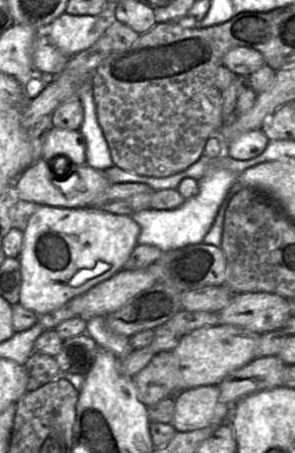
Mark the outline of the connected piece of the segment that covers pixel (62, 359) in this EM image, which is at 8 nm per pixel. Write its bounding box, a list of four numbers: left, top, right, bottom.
[54,333,98,376]

